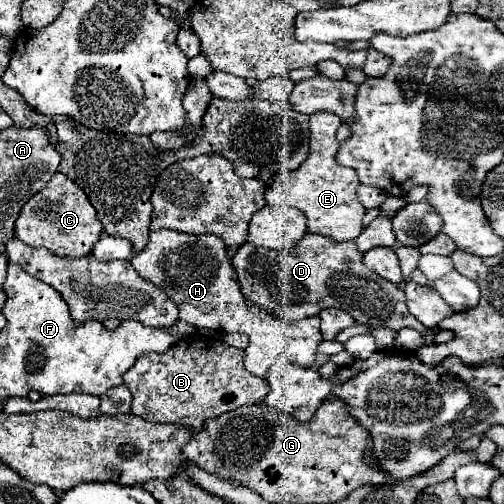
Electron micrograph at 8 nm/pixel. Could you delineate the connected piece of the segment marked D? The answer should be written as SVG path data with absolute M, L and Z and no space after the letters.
M306 232L304 238L286 252L256 248L246 242L236 250L232 264L238 272L246 300L280 318L302 320L308 316L318 316L324 308L340 308L358 324L372 328L384 326L394 332L414 328L420 334L426 334L426 328L408 312L404 290L368 270L362 262L362 252L352 240L334 242L326 236Z

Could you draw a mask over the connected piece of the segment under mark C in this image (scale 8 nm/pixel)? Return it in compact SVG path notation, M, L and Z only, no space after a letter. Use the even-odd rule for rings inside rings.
M62 172L54 174L52 180L34 194L24 208L20 210L20 216L16 220L16 238L20 238L28 246L44 246L56 256L66 258L82 258L88 256L94 248L94 244L100 240L102 224L96 218L96 210L90 204L88 196L80 190L78 184L74 184L68 176Z

